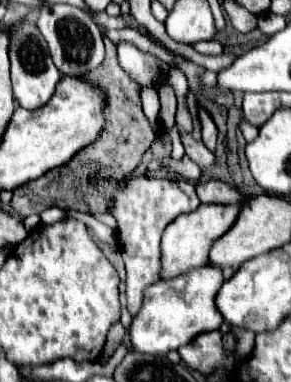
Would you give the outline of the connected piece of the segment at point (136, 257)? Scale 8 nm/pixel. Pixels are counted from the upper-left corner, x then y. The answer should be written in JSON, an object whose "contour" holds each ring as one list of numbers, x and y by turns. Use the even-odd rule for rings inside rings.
{"contour":[[131,178,127,186,117,192,113,200,113,216,119,222,117,238,121,246,121,254,127,268,127,310,135,316,141,308,143,290,159,280,159,258,157,258,157,244,165,226,175,220,179,214,193,212,199,206,199,198,195,192,193,182,187,180,157,180,157,178]]}

